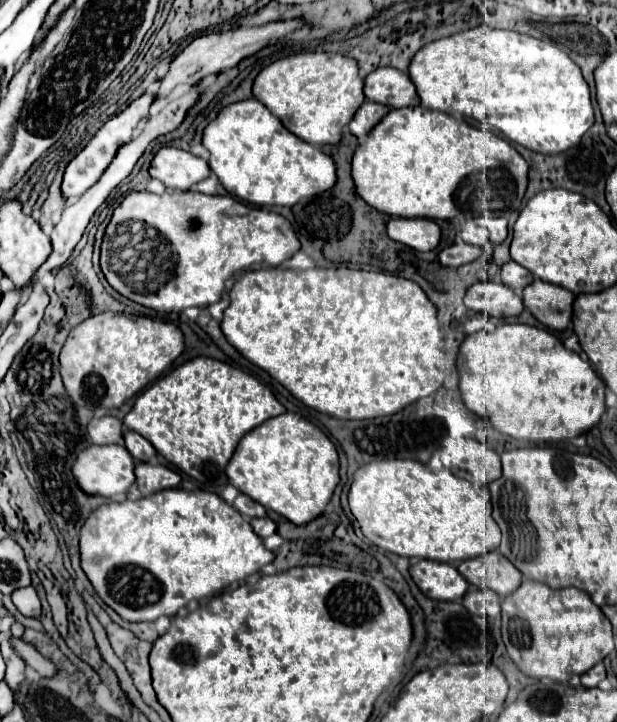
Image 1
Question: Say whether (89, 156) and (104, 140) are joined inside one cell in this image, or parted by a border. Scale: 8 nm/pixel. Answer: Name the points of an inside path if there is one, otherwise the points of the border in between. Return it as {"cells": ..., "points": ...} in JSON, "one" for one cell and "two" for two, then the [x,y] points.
{"cells":"one","points":[[94,147]]}

